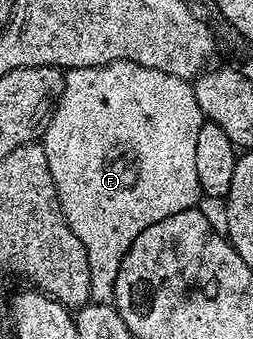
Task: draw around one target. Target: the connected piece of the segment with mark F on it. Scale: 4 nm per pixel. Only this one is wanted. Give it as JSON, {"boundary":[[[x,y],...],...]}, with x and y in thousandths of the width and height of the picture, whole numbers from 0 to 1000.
{"boundary":[[[332,195],[308,206],[273,206],[257,218],[257,268],[245,271],[241,292],[225,301],[221,324],[209,327],[209,351],[178,375],[170,428],[194,463],[194,501],[209,513],[209,537],[225,546],[229,584],[241,593],[257,643],[296,690],[328,705],[336,737],[356,749],[356,796],[391,808],[395,841],[403,832],[415,850],[443,850],[455,838],[462,805],[478,796],[478,770],[494,764],[494,749],[542,702],[545,684],[597,661],[628,661],[708,625],[767,617],[783,605],[779,581],[802,572],[791,496],[779,490],[779,422],[787,389],[818,357],[818,339],[794,327],[802,301],[791,286],[731,289],[731,265],[767,263],[767,245],[735,236],[719,221],[656,218],[640,206],[605,215],[605,242],[589,265],[573,265],[573,218],[557,218],[557,242],[542,242],[542,218],[502,218],[502,242],[494,242],[478,224],[447,218],[419,195],[415,218],[383,218],[383,195]]]}

